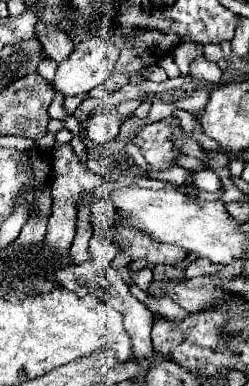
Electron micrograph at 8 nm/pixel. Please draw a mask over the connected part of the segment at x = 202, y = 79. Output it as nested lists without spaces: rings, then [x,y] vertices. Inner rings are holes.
[[[204,55],[196,57],[190,63],[190,73],[196,77],[196,83],[200,83],[200,85],[218,85],[220,77],[222,77],[220,67],[216,63],[208,61]]]

